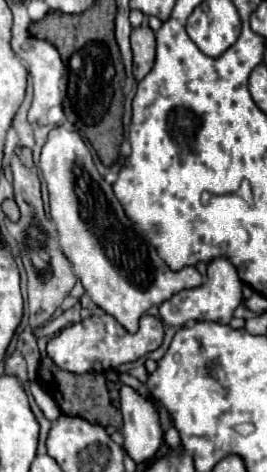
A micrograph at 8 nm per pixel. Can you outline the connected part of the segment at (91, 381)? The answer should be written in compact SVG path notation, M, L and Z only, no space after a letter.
M49 358L41 360L39 372L37 372L37 380L41 384L41 388L53 396L53 400L57 402L57 406L61 408L63 414L67 416L79 416L91 424L99 424L103 428L121 428L121 412L117 408L111 406L109 400L109 392L107 392L107 382L105 382L105 374L99 372L89 372L89 374L71 374L65 372L61 368L57 368Z

